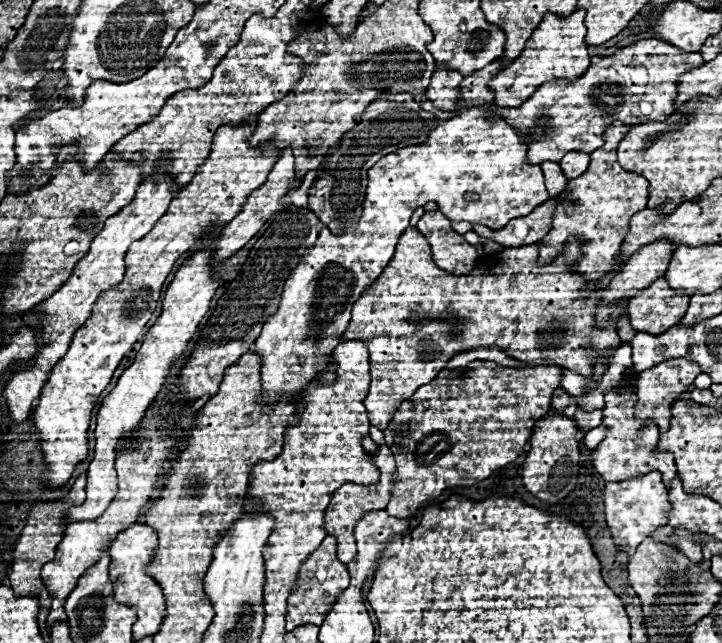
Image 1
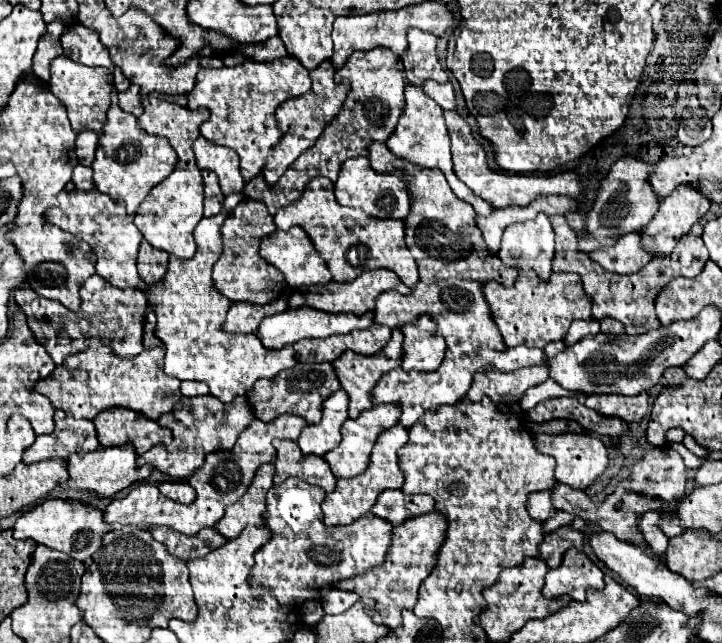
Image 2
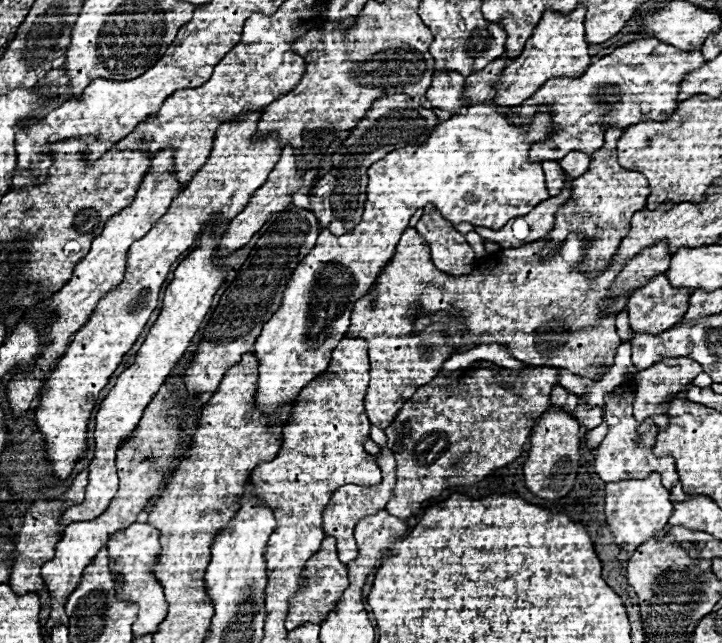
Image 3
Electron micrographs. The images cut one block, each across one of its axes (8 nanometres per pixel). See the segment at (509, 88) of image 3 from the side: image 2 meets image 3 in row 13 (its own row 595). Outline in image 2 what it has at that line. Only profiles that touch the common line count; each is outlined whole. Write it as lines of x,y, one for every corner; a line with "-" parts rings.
570,548
562,556
560,568
548,570
542,592
548,598
568,594
570,598
582,602
588,588
604,588
604,574
584,552
576,552
576,548

